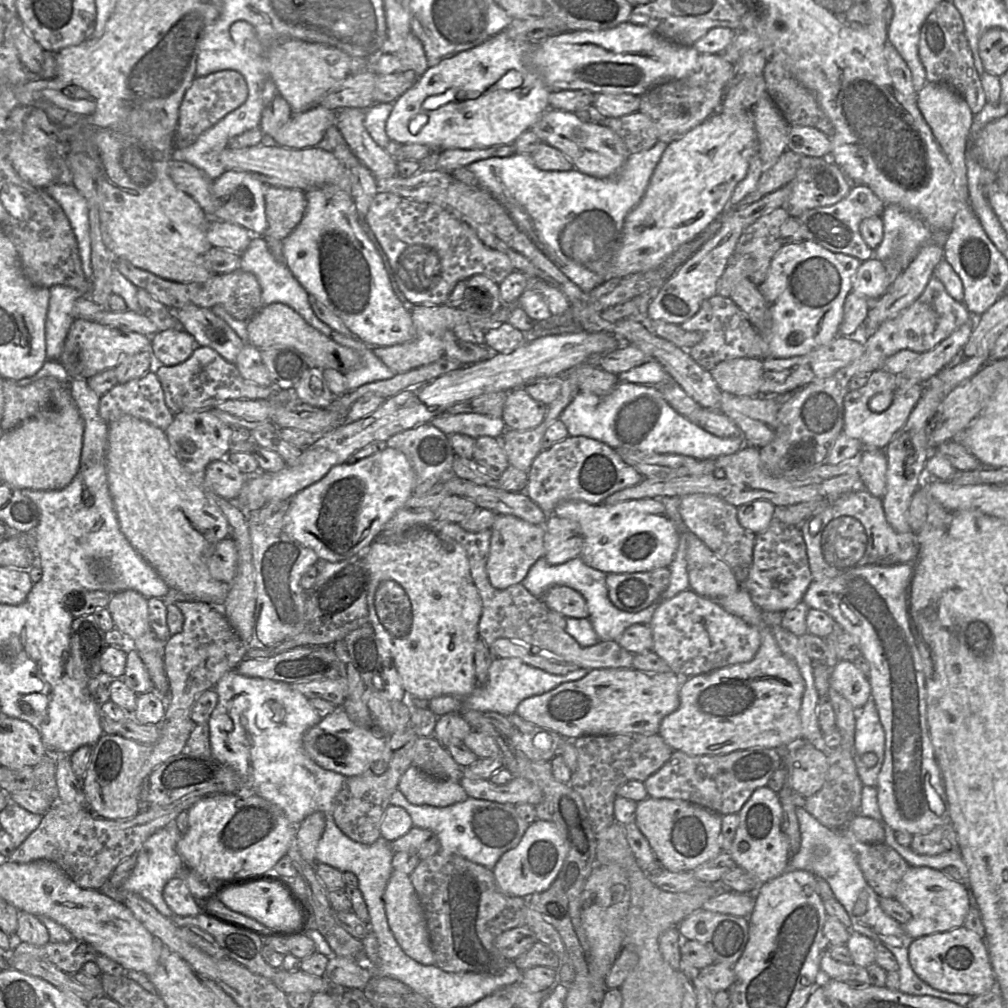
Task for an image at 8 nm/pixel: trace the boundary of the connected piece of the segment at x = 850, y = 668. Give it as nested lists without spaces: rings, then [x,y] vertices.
[[[839,661],[831,669],[830,687],[846,698],[856,710],[860,710],[871,699],[869,680],[853,661]]]

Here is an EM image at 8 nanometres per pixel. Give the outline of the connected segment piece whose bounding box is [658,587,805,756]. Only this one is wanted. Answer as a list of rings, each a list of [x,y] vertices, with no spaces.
[[[740,587],[735,593],[713,601],[755,627],[761,636],[760,647],[749,662],[682,679],[680,706],[662,720],[658,735],[674,751],[681,751],[689,756],[727,755],[754,747],[782,750],[798,744],[801,741],[800,709],[805,684],[796,663],[781,651],[774,638],[773,629],[765,624],[762,610],[754,604],[745,588]]]

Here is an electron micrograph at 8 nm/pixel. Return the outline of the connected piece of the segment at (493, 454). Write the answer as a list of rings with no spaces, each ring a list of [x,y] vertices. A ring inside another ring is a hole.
[[[490,436],[475,439],[473,460],[493,479],[499,479],[509,465],[500,440]]]

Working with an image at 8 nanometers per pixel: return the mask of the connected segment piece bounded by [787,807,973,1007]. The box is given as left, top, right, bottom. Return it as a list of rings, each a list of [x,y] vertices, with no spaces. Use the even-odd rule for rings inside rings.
[[[796,807],[801,844],[797,853],[788,862],[787,870],[805,870],[823,878],[830,886],[834,898],[844,907],[851,920],[851,929],[874,942],[883,944],[896,958],[900,977],[899,991],[912,996],[932,996],[967,1007],[973,999],[970,995],[951,994],[933,989],[923,982],[913,971],[908,958],[908,949],[913,941],[903,929],[903,925],[886,915],[879,905],[879,896],[866,882],[842,830],[829,829],[809,814],[804,808]]]

